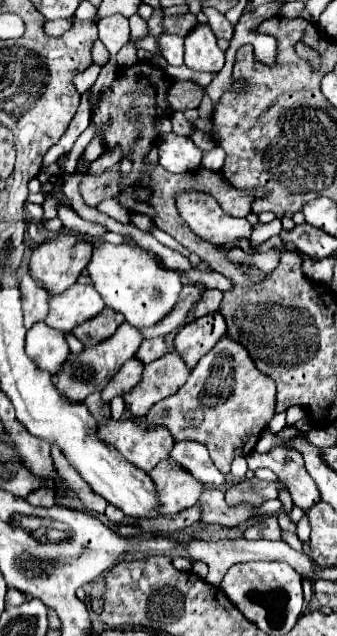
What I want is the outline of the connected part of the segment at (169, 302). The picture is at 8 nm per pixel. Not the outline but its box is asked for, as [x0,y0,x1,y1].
[86,243,182,327]

